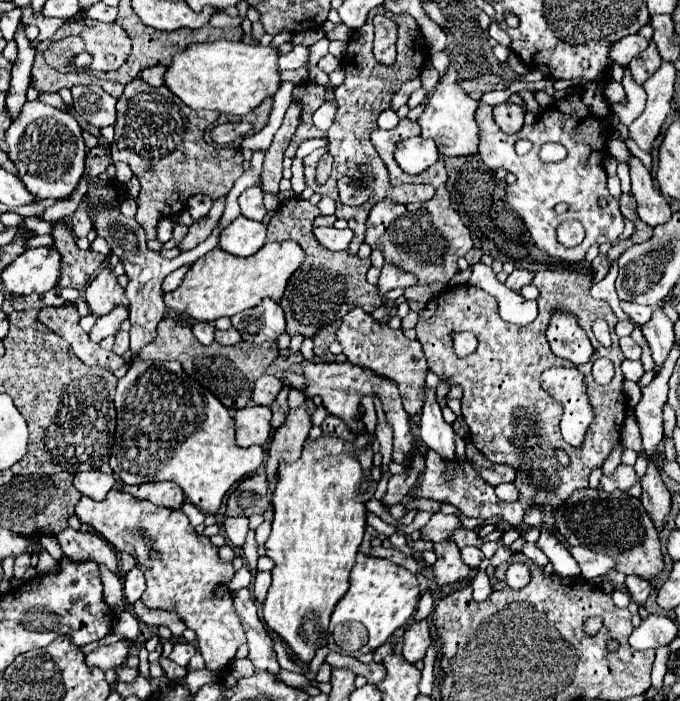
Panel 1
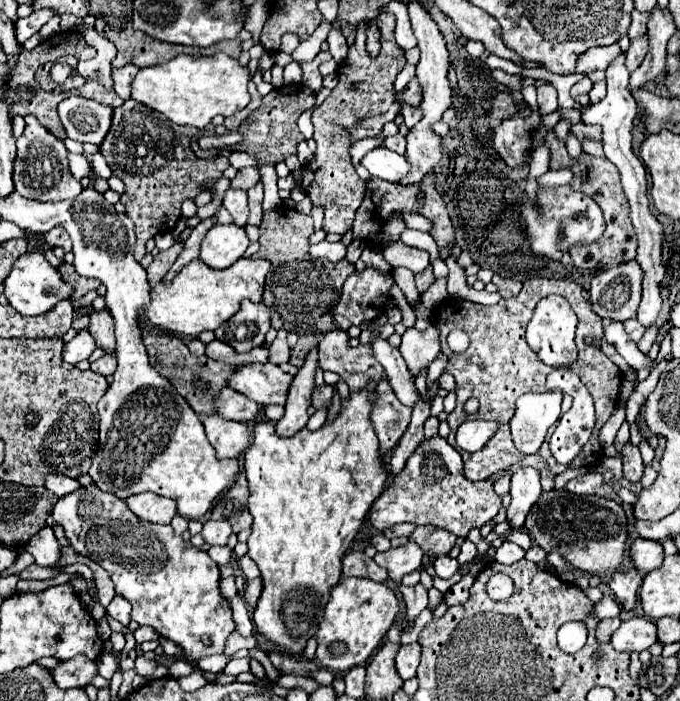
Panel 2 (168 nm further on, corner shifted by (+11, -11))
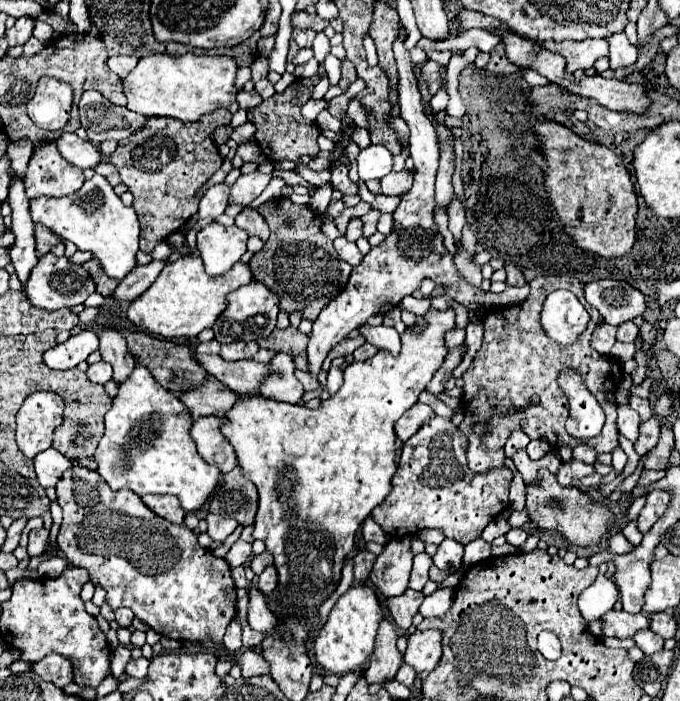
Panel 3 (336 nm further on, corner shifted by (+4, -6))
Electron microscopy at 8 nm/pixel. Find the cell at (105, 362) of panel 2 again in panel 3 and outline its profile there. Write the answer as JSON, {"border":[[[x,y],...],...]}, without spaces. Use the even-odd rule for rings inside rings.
{"border":[[[96,362],[88,368],[86,374],[94,384],[106,384],[112,378],[112,366],[106,362]]]}

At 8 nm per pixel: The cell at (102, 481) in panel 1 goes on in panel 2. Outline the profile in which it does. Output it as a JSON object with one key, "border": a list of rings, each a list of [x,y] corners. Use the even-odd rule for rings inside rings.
{"border":[[[47,475],[45,487],[49,491],[53,491],[57,497],[65,497],[67,493],[77,491],[77,487],[81,487],[81,485],[79,485],[77,479],[71,479],[71,477],[65,477],[65,475]]]}

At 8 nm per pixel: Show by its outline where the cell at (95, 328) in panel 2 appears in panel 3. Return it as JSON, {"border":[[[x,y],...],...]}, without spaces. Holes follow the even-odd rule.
{"border":[[[102,328],[100,332],[100,354],[104,362],[112,364],[116,384],[124,382],[124,378],[128,378],[128,374],[132,374],[136,366],[134,358],[126,348],[124,336],[112,328]]]}

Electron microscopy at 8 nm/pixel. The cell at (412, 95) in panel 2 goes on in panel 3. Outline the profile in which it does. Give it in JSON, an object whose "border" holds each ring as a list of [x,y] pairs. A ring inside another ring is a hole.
{"border":[[[428,60],[428,62],[424,64],[424,68],[422,68],[422,76],[424,76],[426,82],[428,82],[428,90],[430,90],[432,94],[436,94],[436,90],[442,86],[442,78],[440,78],[440,66],[438,66],[438,62]]]}

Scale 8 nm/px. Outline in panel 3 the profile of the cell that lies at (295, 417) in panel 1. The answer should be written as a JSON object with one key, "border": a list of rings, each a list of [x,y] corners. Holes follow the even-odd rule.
{"border":[[[400,24],[400,38],[396,40],[394,46],[394,58],[398,66],[398,106],[400,106],[400,118],[408,124],[410,128],[410,156],[414,160],[414,184],[410,192],[402,198],[402,202],[394,210],[394,230],[386,236],[386,240],[380,246],[370,248],[370,252],[364,256],[364,260],[352,270],[348,286],[332,300],[320,316],[314,320],[310,342],[308,342],[308,364],[310,364],[310,374],[318,376],[320,366],[326,358],[326,354],[336,346],[340,340],[348,336],[356,326],[364,324],[370,316],[376,314],[386,314],[392,308],[400,304],[400,300],[406,294],[412,294],[414,290],[420,288],[424,278],[434,280],[444,288],[444,294],[456,300],[458,304],[466,308],[478,308],[478,306],[490,306],[490,308],[506,308],[514,306],[516,298],[512,302],[512,290],[506,290],[504,294],[492,294],[484,292],[482,288],[472,286],[466,282],[454,264],[454,258],[446,252],[442,236],[438,232],[438,226],[434,222],[434,178],[438,170],[438,138],[432,122],[424,114],[424,104],[418,92],[418,82],[412,72],[412,60],[408,50],[404,48],[406,40],[406,30]]]}

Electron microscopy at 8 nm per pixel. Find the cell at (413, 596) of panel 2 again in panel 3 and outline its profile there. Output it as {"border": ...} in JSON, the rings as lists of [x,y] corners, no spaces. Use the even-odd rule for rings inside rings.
{"border":[[[406,590],[402,596],[396,596],[396,598],[386,600],[386,606],[388,606],[394,622],[396,622],[400,628],[406,630],[406,628],[412,626],[412,618],[414,618],[414,614],[418,612],[422,600],[424,600],[424,594],[422,594],[422,592]]]}

